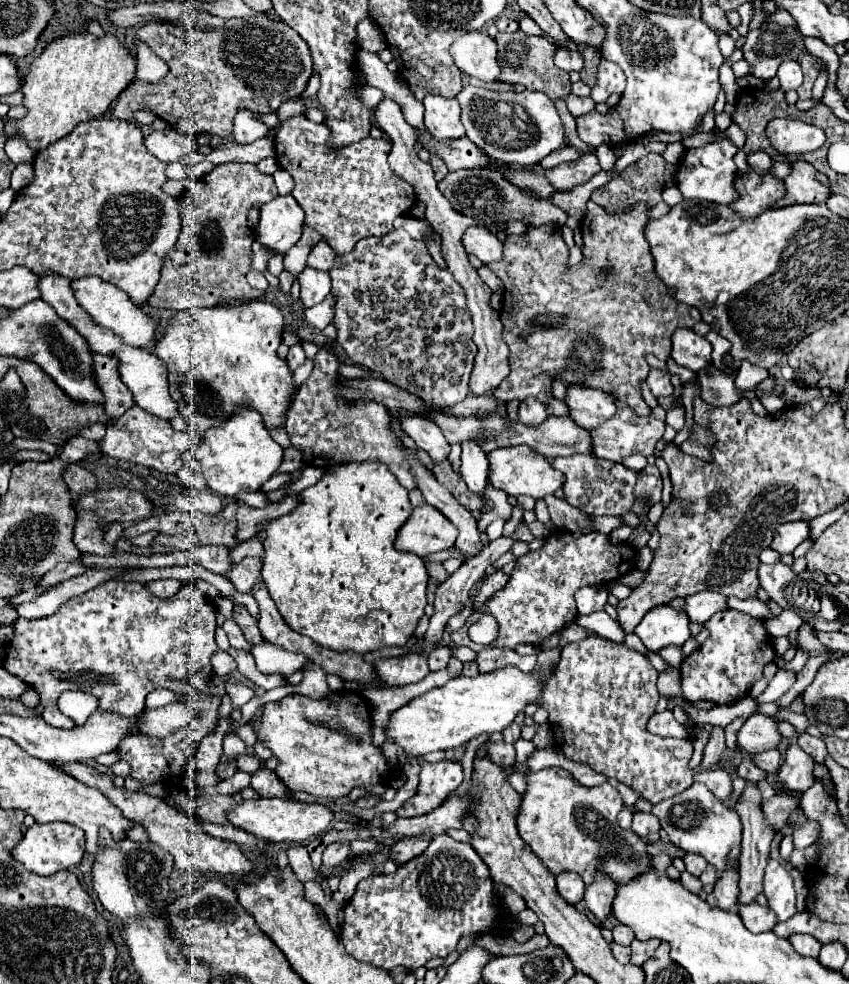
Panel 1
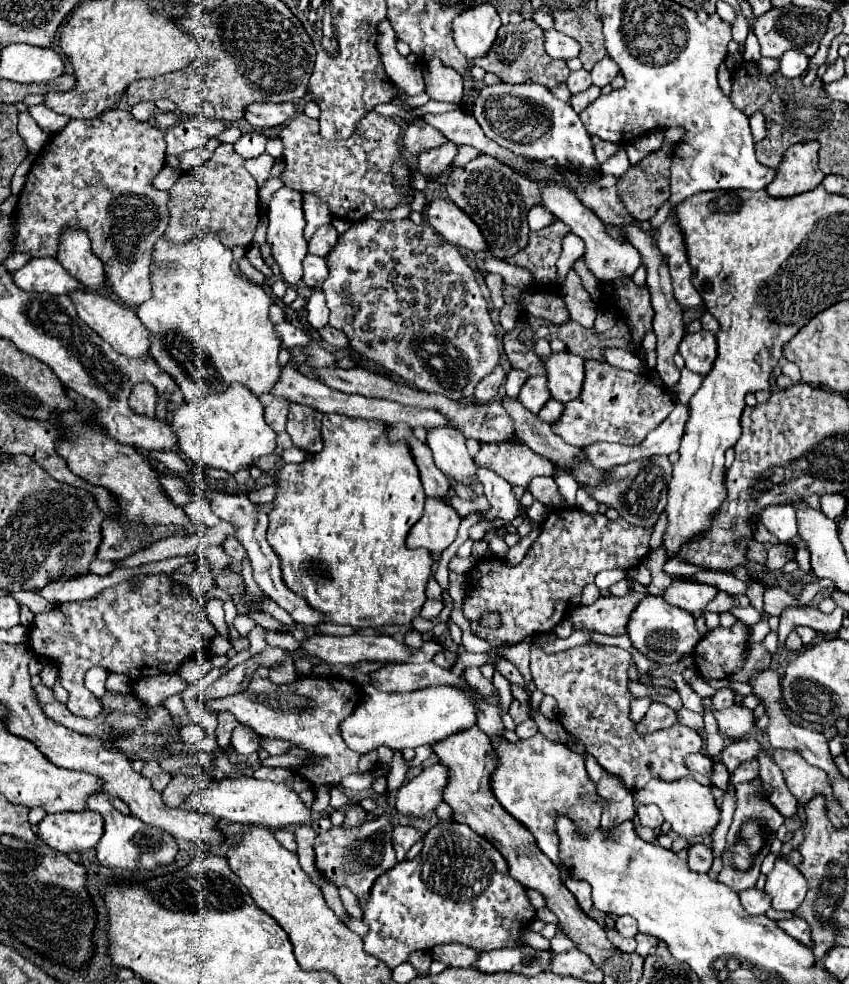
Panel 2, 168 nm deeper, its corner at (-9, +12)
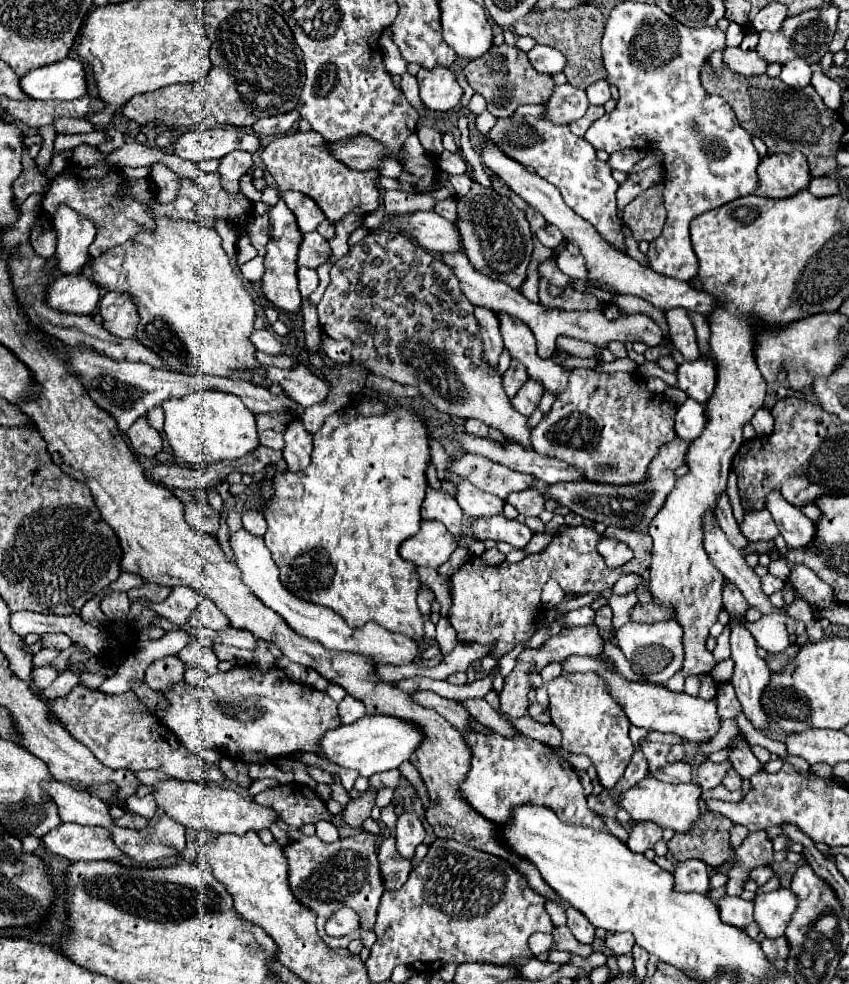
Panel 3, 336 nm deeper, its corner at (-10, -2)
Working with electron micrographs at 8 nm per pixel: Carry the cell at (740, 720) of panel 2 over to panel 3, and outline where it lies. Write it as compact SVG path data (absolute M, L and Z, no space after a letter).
M568 656L564 670L568 672L596 672L608 682L608 690L612 690L614 698L624 706L626 716L634 726L642 726L646 730L658 730L658 732L674 732L690 742L708 742L714 738L720 730L720 716L716 710L716 698L704 700L700 696L690 696L684 692L670 692L658 684L646 684L646 682L630 682L622 674L612 672L606 664L602 664L598 658L584 658L584 656Z

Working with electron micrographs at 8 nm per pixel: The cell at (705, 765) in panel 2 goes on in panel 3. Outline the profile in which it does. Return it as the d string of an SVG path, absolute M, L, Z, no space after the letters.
M678 762L672 766L666 766L664 770L654 774L662 782L670 784L680 784L680 782L692 782L694 780L694 768L688 762Z

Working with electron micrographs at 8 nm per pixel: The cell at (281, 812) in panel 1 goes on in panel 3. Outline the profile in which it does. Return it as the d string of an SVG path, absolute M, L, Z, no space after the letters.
M168 780L168 782L160 782L154 786L154 796L156 796L156 804L172 820L176 820L184 828L192 828L192 830L206 830L206 832L214 832L214 834L226 834L226 832L246 834L248 830L254 830L254 832L266 830L280 820L276 810L254 802L246 794L226 790L220 786L210 788L210 786L198 784L198 782Z

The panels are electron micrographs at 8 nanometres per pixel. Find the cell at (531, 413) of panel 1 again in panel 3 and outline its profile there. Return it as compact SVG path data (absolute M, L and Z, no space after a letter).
M528 380L520 392L516 394L516 398L512 400L512 406L524 414L524 416L532 416L532 412L538 408L540 400L542 400L542 394L544 394L544 388L538 384L538 382L532 382Z

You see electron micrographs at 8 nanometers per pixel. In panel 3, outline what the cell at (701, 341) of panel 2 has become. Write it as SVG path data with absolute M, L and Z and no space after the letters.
M700 356L692 362L684 362L678 372L678 388L684 390L690 398L698 402L706 402L712 396L716 386L716 364L710 356Z

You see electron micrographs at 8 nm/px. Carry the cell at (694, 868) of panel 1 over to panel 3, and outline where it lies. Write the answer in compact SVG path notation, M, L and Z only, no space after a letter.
M686 860L680 862L674 870L676 890L680 892L702 892L706 894L710 888L710 872L708 866L700 860Z

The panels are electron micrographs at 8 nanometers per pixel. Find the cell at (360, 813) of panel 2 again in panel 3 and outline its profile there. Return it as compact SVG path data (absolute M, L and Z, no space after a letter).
M364 792L364 794L356 796L344 810L344 822L350 828L362 828L362 822L366 818L370 818L374 798L376 798L376 792Z

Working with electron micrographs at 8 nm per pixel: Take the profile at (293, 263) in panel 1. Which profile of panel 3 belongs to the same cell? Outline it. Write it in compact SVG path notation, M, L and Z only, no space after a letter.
M288 192L282 198L286 200L288 208L292 208L302 234L314 232L316 226L324 220L324 212L316 206L316 202L312 202L312 198L304 194L296 194L296 192Z

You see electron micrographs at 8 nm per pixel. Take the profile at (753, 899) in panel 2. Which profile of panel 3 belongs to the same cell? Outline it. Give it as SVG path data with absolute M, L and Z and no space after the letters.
M740 896L738 898L720 898L718 908L720 908L720 916L724 918L724 922L728 922L732 926L746 928L748 924L754 922L754 904Z

